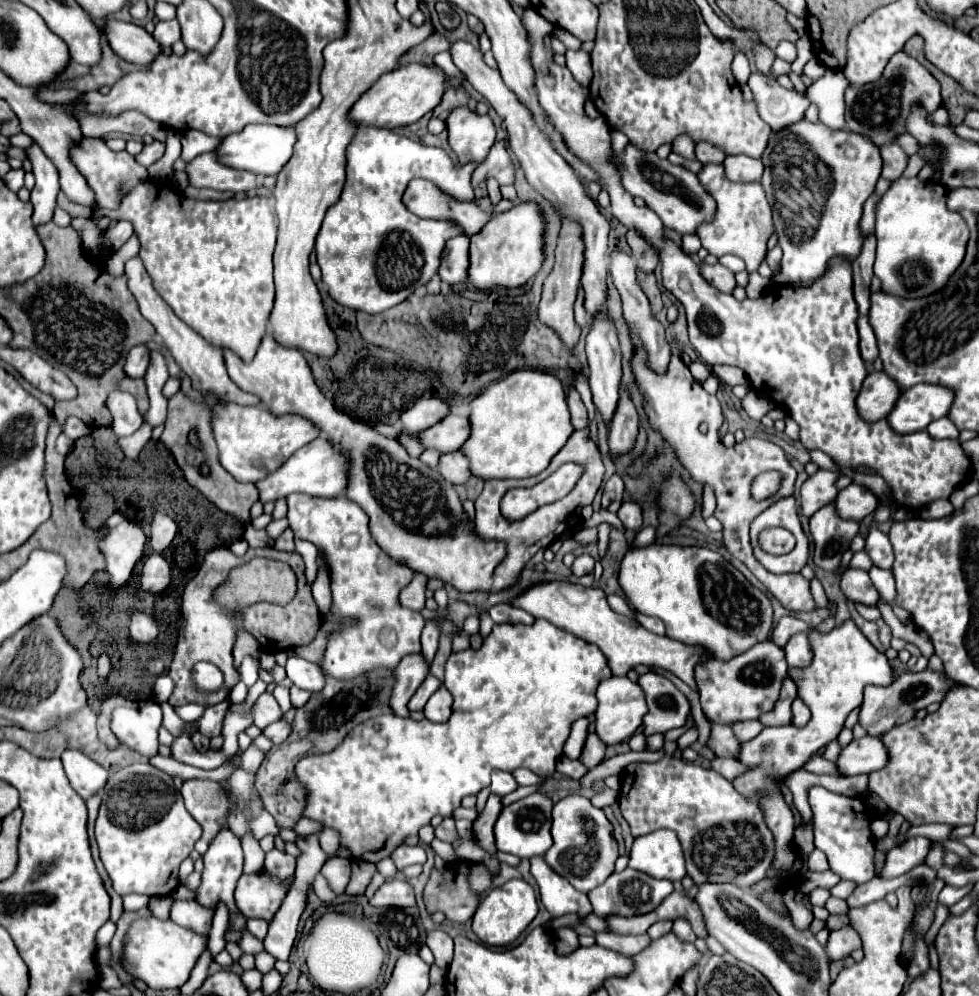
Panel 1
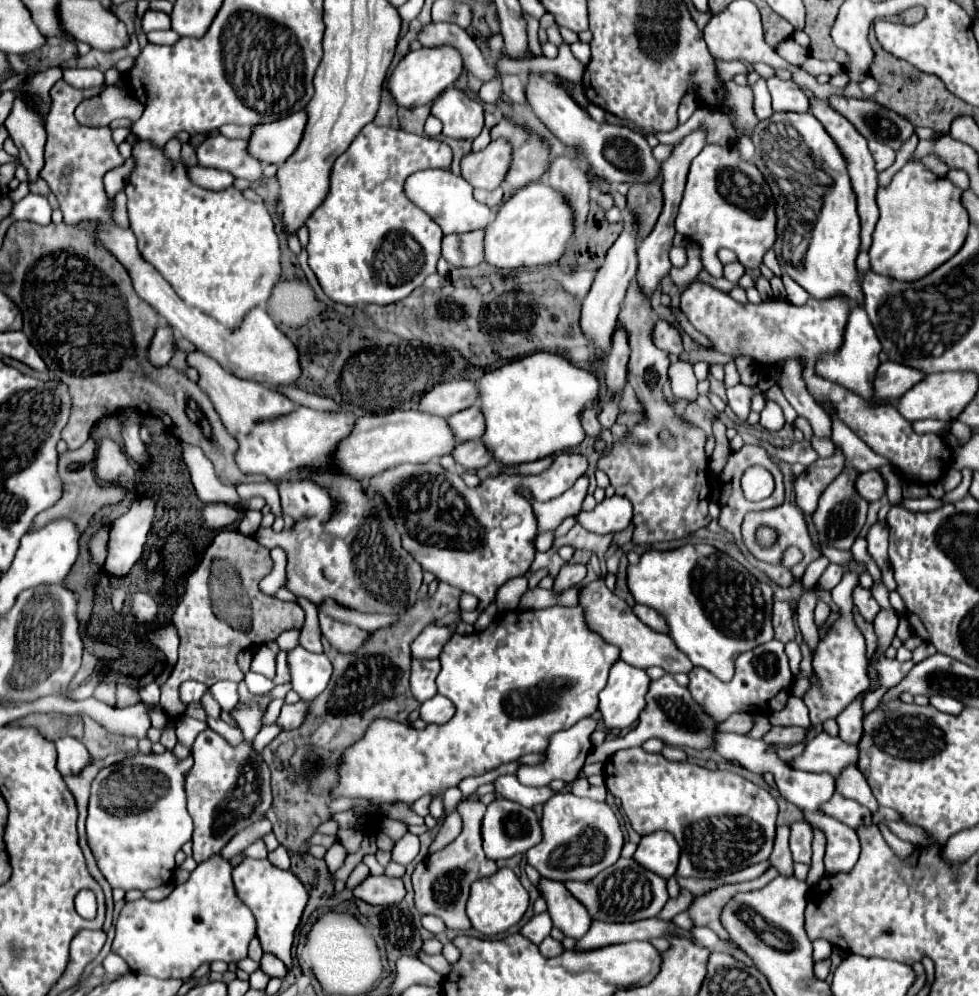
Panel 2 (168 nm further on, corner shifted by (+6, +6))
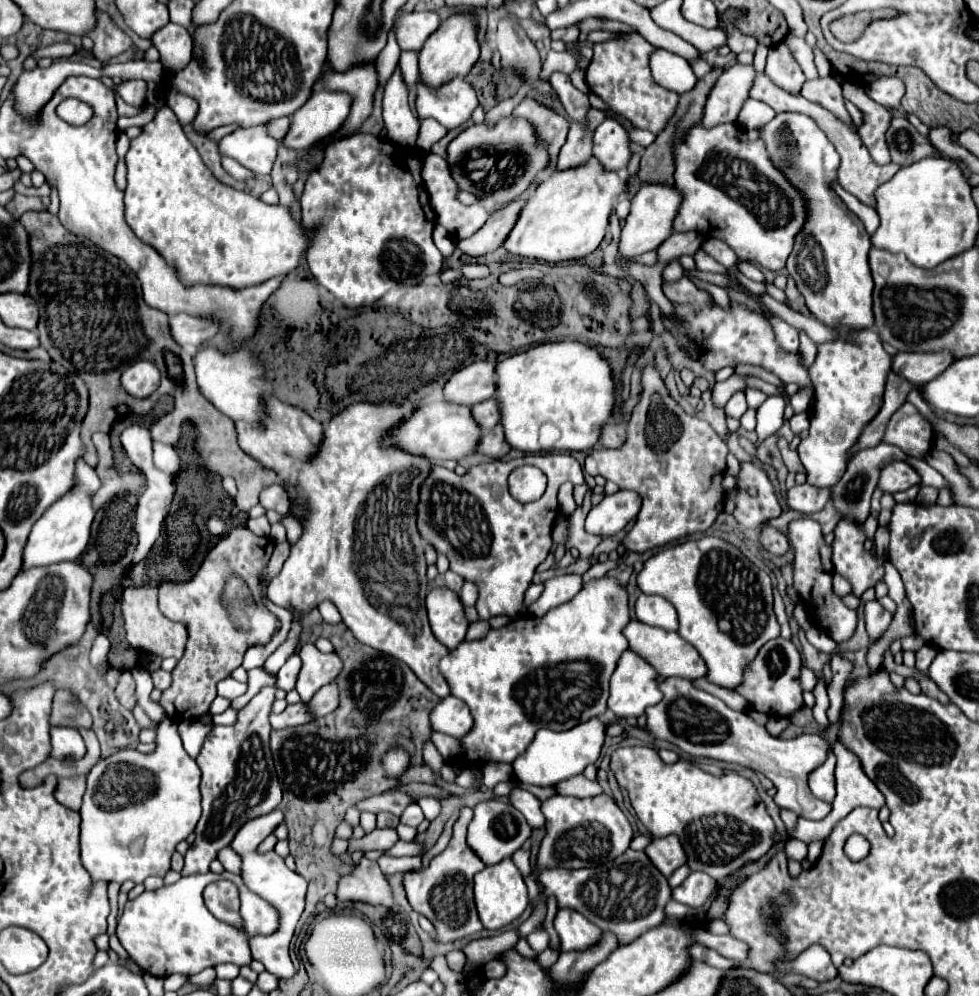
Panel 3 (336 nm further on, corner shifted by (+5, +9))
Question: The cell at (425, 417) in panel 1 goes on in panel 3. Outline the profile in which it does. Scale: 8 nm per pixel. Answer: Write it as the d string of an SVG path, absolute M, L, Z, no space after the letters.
M474 362L458 372L444 384L442 394L450 404L474 406L494 396L494 364Z

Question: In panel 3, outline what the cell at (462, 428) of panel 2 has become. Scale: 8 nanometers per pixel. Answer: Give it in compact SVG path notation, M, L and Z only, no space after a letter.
M490 398L486 402L480 402L480 404L472 406L472 416L474 416L474 422L480 424L482 430L494 428L500 422L500 410L498 410L496 400Z

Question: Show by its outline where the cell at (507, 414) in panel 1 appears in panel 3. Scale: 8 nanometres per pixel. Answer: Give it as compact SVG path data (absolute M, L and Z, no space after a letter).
M576 340L562 342L546 342L538 344L526 352L514 354L496 364L496 400L500 406L500 424L504 428L504 438L510 448L520 452L540 452L540 428L544 424L554 424L558 430L558 438L554 442L554 450L578 450L588 452L598 442L600 428L612 414L614 408L614 388L616 382L612 378L612 370L604 358L600 358L596 348L590 348Z

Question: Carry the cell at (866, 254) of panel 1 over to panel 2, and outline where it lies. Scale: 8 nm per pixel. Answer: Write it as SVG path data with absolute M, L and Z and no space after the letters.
M811 99L809 101L809 111L819 119L819 123L825 127L825 131L831 135L831 139L837 143L845 163L847 163L847 169L849 169L849 177L851 177L851 187L855 191L855 197L857 197L857 211L859 211L859 217L861 217L861 249L867 249L871 247L871 233L875 229L875 223L879 219L879 209L877 209L877 203L875 203L875 193L877 193L877 171L875 171L875 161L867 149L867 141L859 135L859 131L843 117L839 115L827 101L821 101L821 99Z

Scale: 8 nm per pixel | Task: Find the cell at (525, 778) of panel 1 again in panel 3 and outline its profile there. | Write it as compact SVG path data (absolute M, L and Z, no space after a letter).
M592 718L584 724L578 724L570 730L554 732L550 728L540 728L528 746L528 750L512 762L514 778L522 784L532 786L554 786L562 780L568 780L576 774L582 774L588 764L594 764L600 756L604 744L604 724L598 718Z

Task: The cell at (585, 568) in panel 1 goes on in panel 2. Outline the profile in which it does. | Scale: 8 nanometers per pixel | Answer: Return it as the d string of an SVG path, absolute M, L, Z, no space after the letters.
M563 565L559 575L555 577L555 585L553 585L553 591L555 593L563 593L575 585L579 585L583 579L585 579L585 565Z

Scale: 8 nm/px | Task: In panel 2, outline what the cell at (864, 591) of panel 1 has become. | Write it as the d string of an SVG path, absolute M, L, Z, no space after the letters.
M857 587L855 593L853 593L853 601L855 601L859 613L863 615L863 619L865 619L867 623L873 623L875 615L881 611L881 607L879 607L879 603L873 599L871 591L869 591L869 589L863 589L863 587Z

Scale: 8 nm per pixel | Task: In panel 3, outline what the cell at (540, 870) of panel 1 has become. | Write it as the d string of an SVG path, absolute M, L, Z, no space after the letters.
M570 908L558 910L554 918L554 928L560 936L562 950L586 950L600 940L602 930L590 924L580 912L570 912Z

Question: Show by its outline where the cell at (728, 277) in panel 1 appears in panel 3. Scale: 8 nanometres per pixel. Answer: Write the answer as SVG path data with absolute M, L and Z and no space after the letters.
M738 262L736 268L738 268L746 278L750 278L750 280L756 280L756 282L762 282L762 280L764 280L762 272L760 272L754 264L750 264L750 262Z

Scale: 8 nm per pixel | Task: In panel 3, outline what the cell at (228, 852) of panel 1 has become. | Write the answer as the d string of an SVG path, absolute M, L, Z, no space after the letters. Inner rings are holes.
M206 872L180 878L172 886L162 886L154 892L142 892L136 900L128 900L118 922L116 936L132 960L152 976L166 978L170 974L198 974L208 966L216 966L222 962L232 962L236 966L244 966L252 962L248 940L258 934L272 934L278 928L278 912L260 896L252 894L240 876L222 872ZM218 880L230 880L240 890L240 916L244 926L232 926L212 916L206 908L202 892L208 884Z

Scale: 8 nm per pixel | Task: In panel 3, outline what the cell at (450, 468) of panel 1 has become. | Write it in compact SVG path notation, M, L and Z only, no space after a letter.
M502 426L498 430L490 430L482 434L482 440L478 442L476 452L490 456L490 458L502 458L504 454L510 452L510 446L506 444L504 436L502 436Z

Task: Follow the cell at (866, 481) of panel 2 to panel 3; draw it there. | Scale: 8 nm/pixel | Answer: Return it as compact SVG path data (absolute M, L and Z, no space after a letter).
M892 462L886 464L886 468L882 468L882 476L878 480L878 488L882 492L898 492L898 490L906 490L914 484L920 484L920 476L904 462Z

